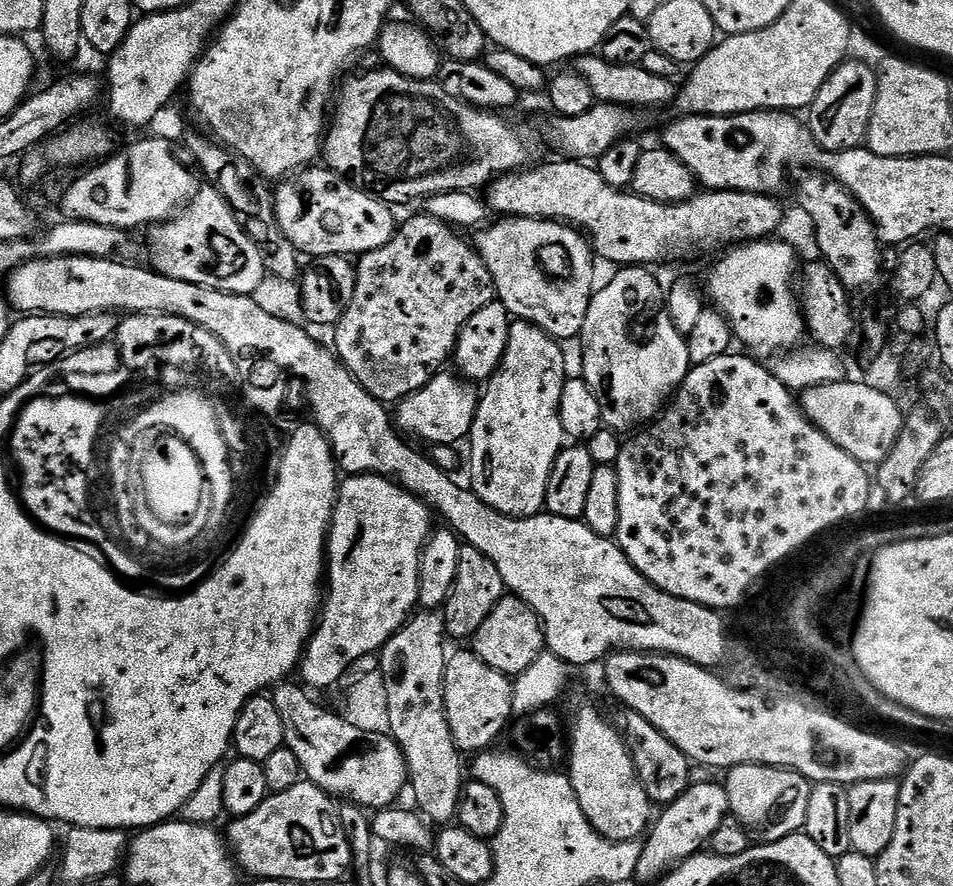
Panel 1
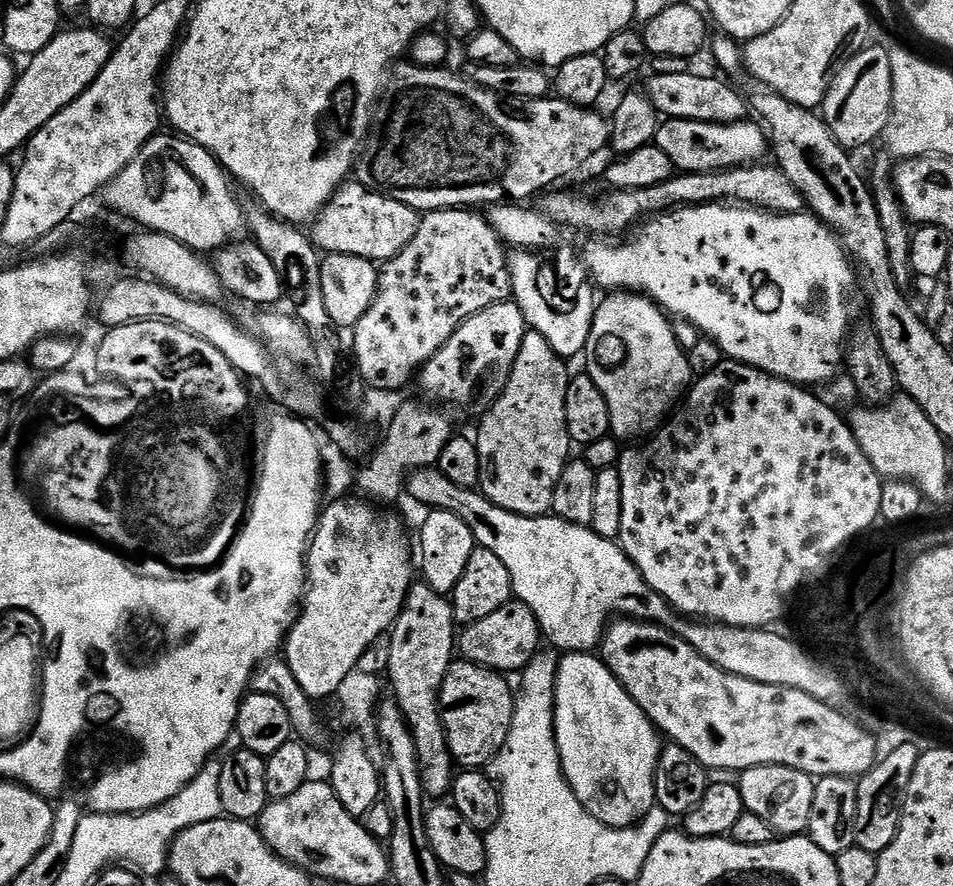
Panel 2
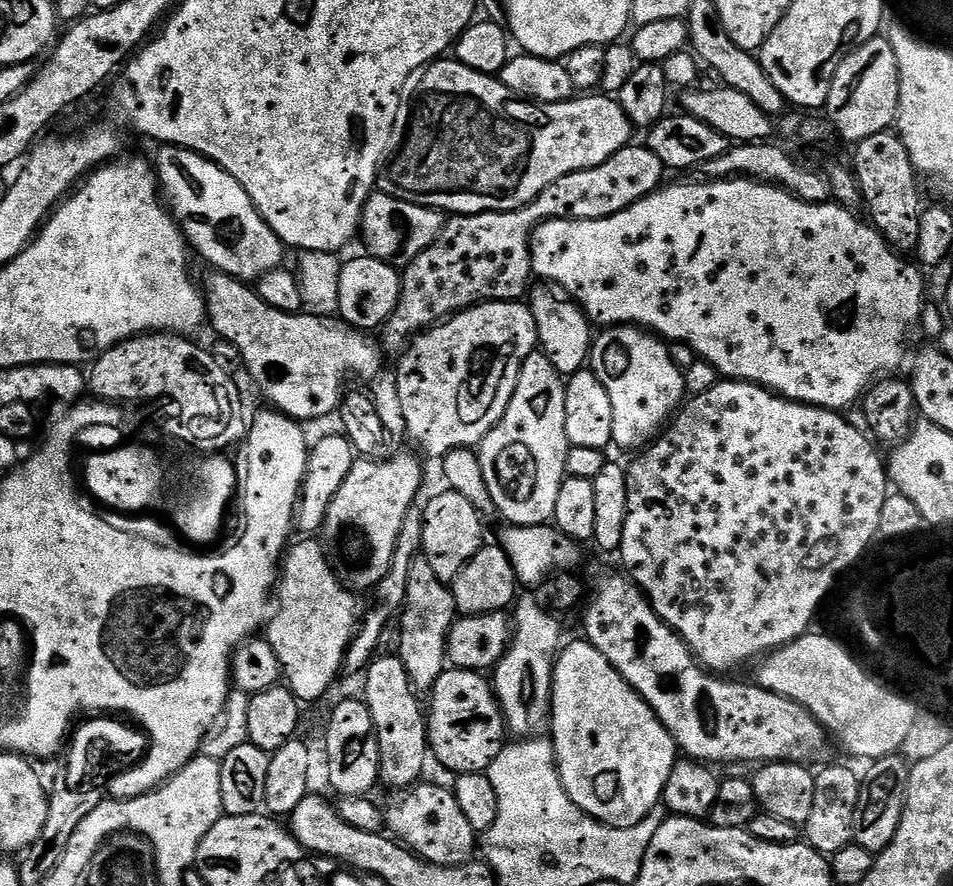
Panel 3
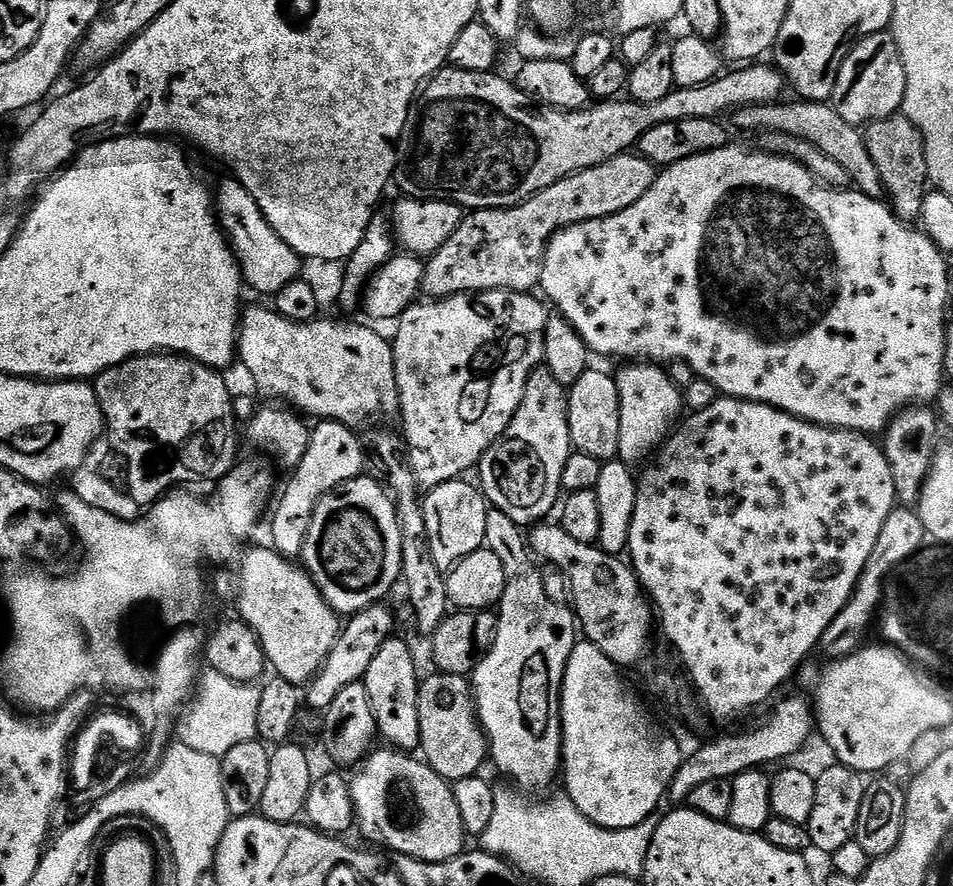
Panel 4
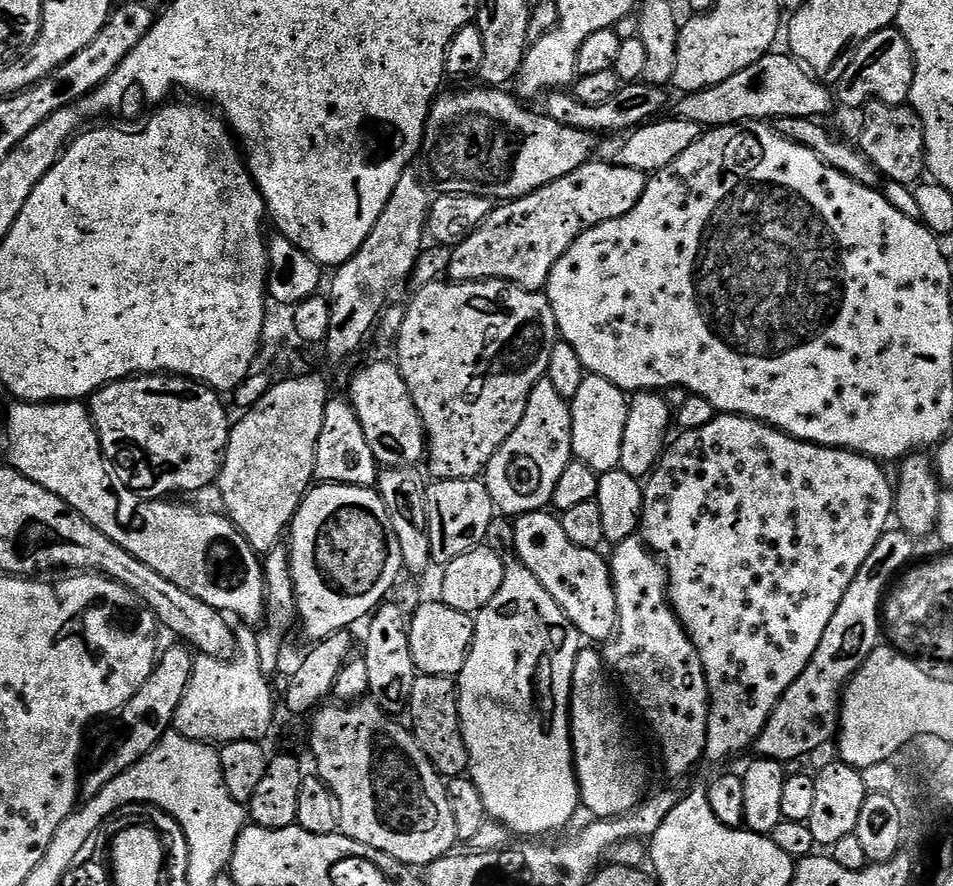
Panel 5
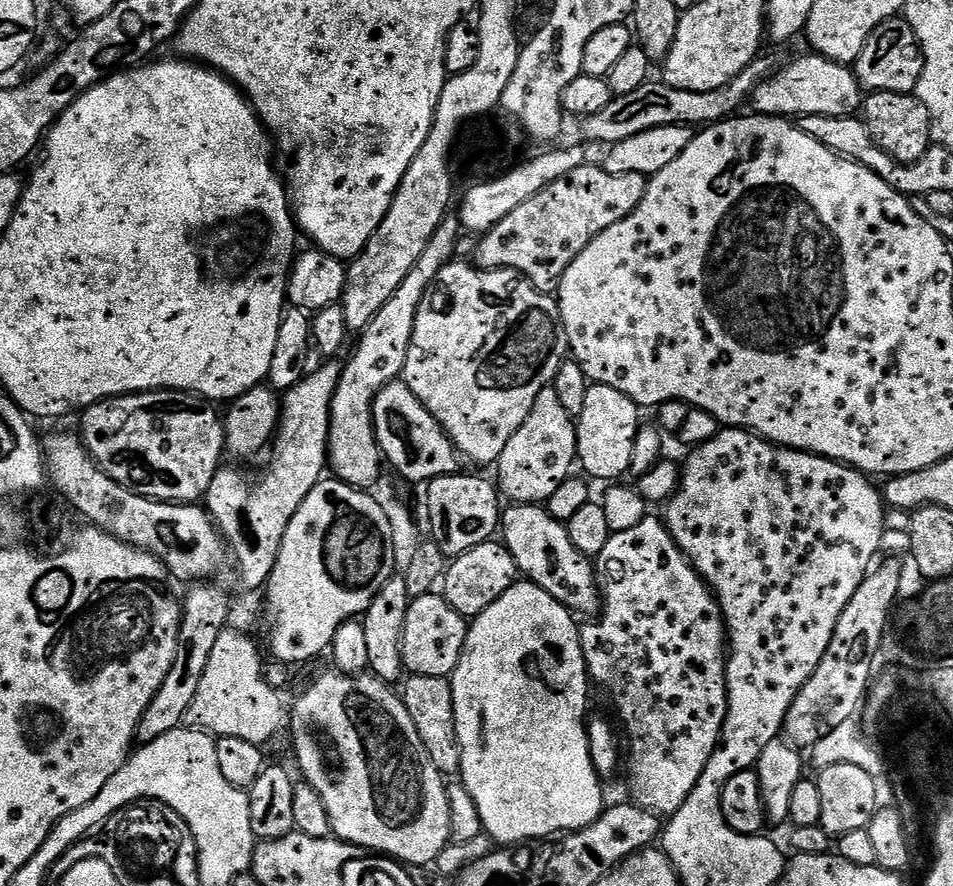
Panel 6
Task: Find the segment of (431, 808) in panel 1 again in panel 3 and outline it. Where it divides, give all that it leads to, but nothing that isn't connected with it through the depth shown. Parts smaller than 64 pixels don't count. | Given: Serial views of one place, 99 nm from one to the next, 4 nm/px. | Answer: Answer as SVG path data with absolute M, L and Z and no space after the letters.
M415 559L410 566L405 602L398 616L402 626L402 646L398 655L417 693L431 693L434 682L445 672L448 664L448 632L457 616L451 587L440 580L438 574L434 574L428 560Z

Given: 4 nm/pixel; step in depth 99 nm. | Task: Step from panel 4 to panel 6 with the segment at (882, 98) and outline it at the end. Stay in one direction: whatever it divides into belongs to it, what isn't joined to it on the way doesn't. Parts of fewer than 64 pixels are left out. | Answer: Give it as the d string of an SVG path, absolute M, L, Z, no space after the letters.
M903 15L893 16L876 27L854 65L856 77L865 93L915 93L923 69L924 51L920 49L918 34L914 34L914 26L910 26L910 22Z

